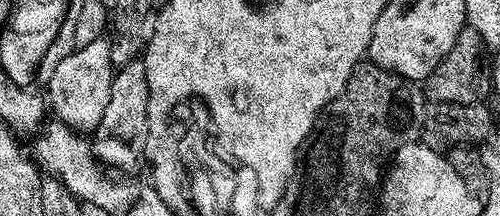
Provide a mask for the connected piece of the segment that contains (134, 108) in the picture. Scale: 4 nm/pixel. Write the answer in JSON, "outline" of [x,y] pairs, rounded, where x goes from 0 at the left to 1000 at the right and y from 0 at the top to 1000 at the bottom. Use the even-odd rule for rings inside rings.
{"outline":[[[272,273],[236,306],[228,324],[222,366],[222,417],[218,421],[218,477],[210,491],[210,532],[202,532],[202,569],[186,602],[180,639],[182,694],[190,704],[190,727],[198,759],[216,787],[232,792],[240,782],[240,806],[262,810],[270,778],[290,745],[294,704],[294,611],[298,606],[298,366],[290,329],[290,292],[282,273]]]}

